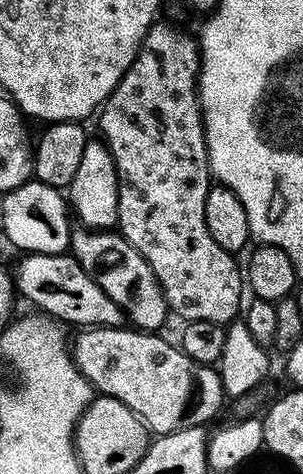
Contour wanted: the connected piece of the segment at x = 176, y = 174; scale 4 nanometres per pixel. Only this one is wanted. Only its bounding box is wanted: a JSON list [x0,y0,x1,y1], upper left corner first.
[99,20,243,324]

